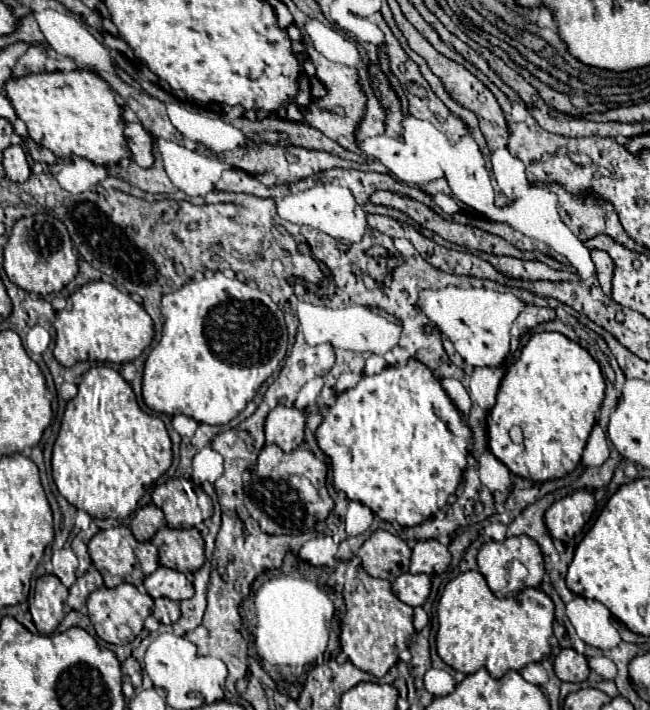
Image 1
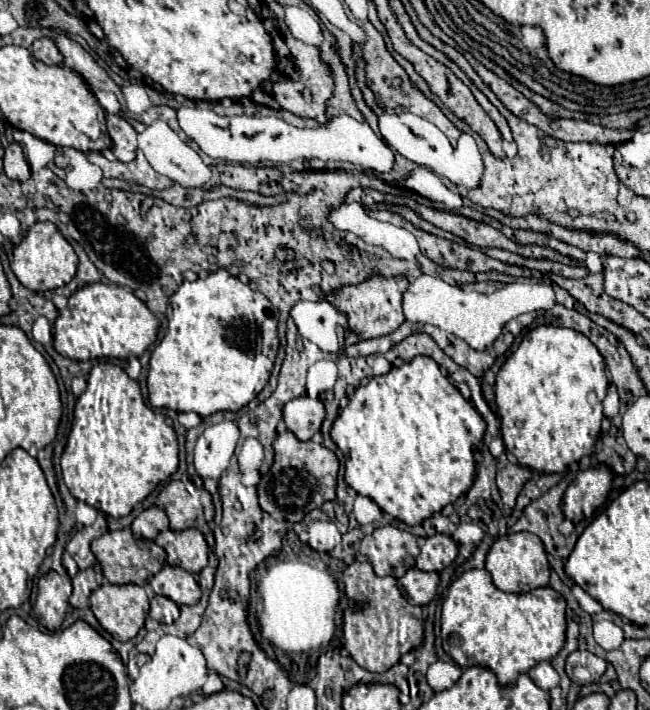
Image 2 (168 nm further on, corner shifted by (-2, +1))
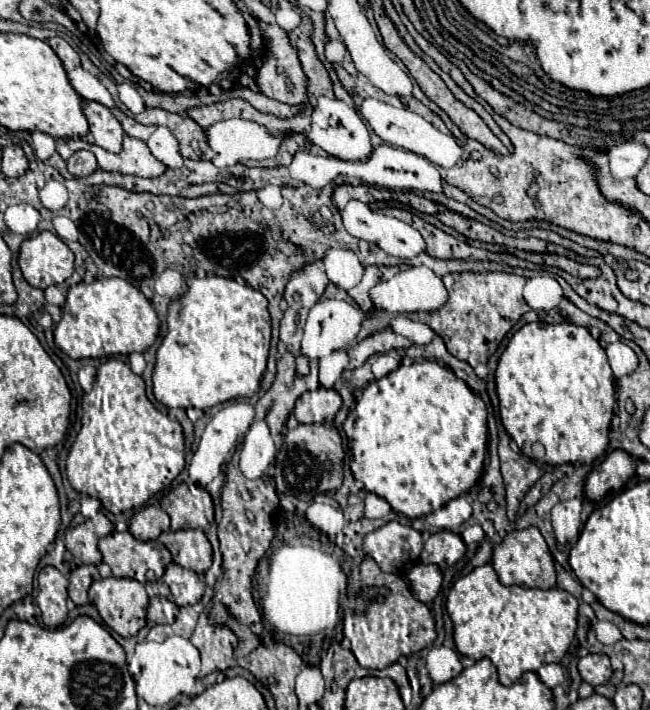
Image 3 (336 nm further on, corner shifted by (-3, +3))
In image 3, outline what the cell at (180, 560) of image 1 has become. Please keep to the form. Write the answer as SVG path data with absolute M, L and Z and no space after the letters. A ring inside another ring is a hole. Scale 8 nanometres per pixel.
M183 529L183 531L165 531L159 535L159 543L163 543L171 555L173 561L185 569L191 569L195 573L205 573L209 565L213 563L213 551L211 543L199 529Z

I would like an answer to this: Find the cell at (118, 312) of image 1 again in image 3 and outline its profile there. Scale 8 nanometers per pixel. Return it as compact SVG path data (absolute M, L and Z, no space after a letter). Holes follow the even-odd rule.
M101 277L93 283L77 283L69 289L63 319L55 327L55 343L71 359L101 359L109 355L143 353L159 333L159 319L151 301L131 283L119 277Z

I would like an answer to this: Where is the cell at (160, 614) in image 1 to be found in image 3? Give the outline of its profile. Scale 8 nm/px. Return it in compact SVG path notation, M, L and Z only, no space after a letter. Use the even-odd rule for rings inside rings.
M166 598L150 599L146 618L156 624L173 624L179 613L179 607Z

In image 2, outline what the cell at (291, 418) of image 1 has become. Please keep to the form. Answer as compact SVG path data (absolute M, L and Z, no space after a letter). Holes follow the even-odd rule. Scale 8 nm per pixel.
M310 397L292 399L284 405L282 411L286 429L292 431L300 441L310 441L310 437L320 431L324 415L324 403Z

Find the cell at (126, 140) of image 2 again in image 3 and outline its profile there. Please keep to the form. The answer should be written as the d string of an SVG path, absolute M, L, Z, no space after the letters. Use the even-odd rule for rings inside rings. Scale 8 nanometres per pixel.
M83 101L83 113L89 121L89 133L95 141L95 145L107 149L107 151L121 151L123 145L123 129L115 115L101 103L95 101Z

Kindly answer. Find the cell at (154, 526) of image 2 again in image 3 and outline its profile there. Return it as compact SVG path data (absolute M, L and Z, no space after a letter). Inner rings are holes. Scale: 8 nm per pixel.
M147 505L133 515L129 531L137 541L153 541L163 531L169 531L169 515L159 507Z

